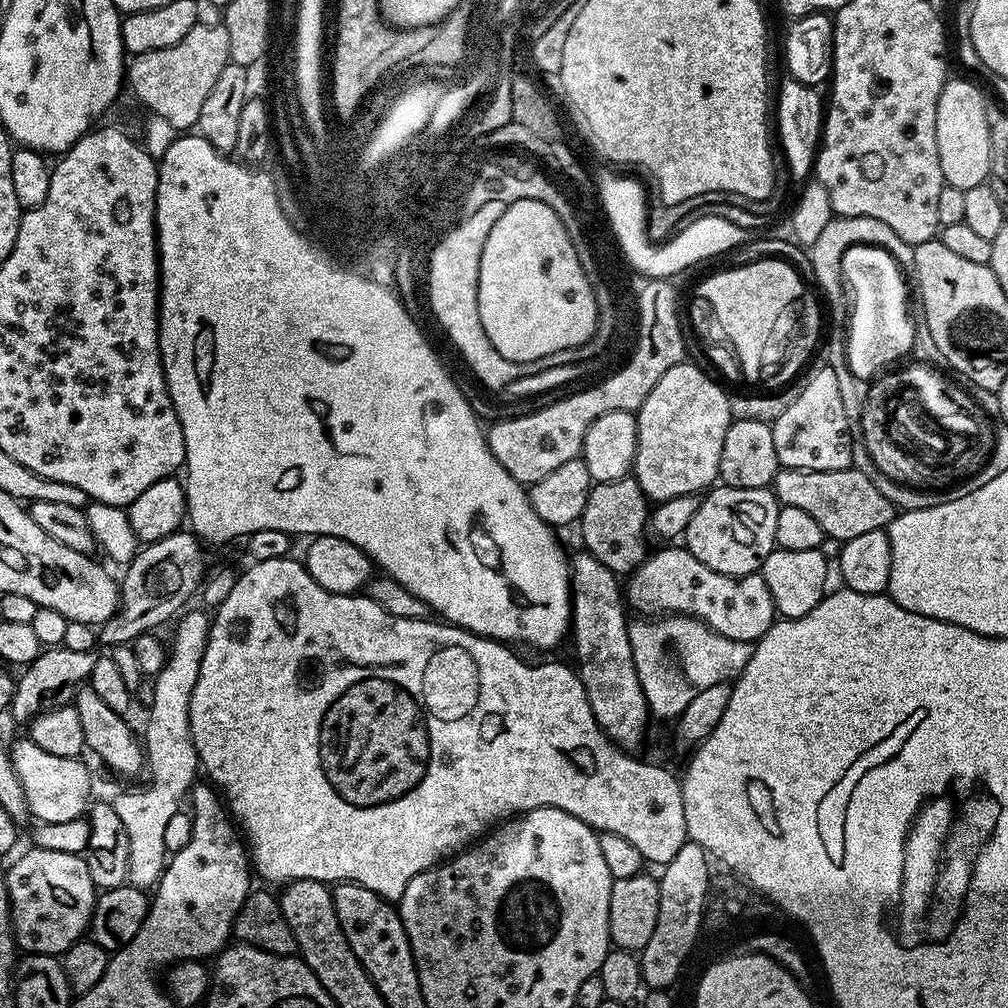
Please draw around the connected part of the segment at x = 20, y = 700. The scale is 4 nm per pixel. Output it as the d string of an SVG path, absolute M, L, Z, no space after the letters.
M48 646L41 651L33 664L27 665L16 680L16 693L12 699L10 716L16 720L31 721L40 712L63 708L73 703L76 691L91 677L97 653L86 650L70 650L63 646Z

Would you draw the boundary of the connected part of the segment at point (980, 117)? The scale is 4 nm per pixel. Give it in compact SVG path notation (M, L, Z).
M949 78L938 98L936 115L938 162L942 162L945 184L955 188L973 188L985 183L991 173L991 123L988 104L976 84Z

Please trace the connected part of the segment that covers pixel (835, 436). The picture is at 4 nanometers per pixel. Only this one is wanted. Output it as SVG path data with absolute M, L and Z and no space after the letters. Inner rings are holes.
M821 366L809 380L802 383L802 394L798 399L790 402L782 414L772 424L774 434L774 450L778 450L778 462L781 468L793 468L794 470L846 470L853 467L851 456L850 426L846 422L845 407L842 406L842 392L844 388L840 384L834 370L827 366Z

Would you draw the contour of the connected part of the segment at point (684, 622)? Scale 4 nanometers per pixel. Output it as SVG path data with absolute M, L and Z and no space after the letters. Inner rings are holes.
M694 616L636 619L640 620L633 619L628 626L633 664L653 717L675 721L702 690L739 678L752 657L749 641L726 638Z

